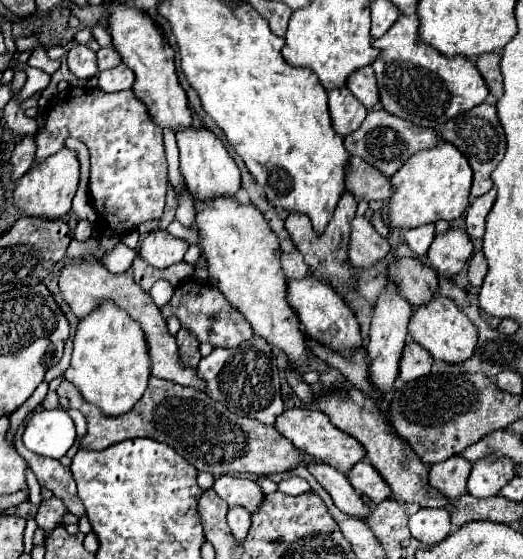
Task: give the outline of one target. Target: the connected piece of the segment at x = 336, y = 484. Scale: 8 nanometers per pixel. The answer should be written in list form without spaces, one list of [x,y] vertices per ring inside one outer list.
[[[311,460],[305,466],[317,478],[317,482],[331,494],[331,498],[339,510],[345,510],[353,518],[365,518],[365,504],[361,500],[361,494],[357,494],[351,488],[351,482],[347,480],[345,474],[341,474],[333,466],[329,466],[325,462],[317,462],[317,460]]]

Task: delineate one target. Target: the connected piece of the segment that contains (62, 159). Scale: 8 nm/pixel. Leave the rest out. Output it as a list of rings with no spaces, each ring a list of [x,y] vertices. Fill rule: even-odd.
[[[61,148],[59,152],[51,154],[49,160],[35,164],[25,172],[25,176],[17,182],[17,188],[13,192],[15,206],[25,214],[25,216],[37,216],[37,218],[63,218],[71,210],[71,200],[77,192],[79,186],[79,158],[75,150]]]

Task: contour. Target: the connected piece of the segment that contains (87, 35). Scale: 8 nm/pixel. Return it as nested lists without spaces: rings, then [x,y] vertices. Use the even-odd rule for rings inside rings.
[[[85,28],[85,30],[81,30],[81,32],[77,32],[77,36],[75,36],[75,40],[77,42],[81,42],[81,44],[85,44],[85,46],[89,46],[91,50],[99,50],[99,44],[97,44],[97,40],[93,38],[93,34],[91,34],[91,30],[89,28]]]

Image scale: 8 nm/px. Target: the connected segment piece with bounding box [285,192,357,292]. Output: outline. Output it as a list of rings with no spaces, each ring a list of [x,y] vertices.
[[[345,192],[335,208],[335,214],[333,214],[333,220],[329,222],[329,226],[325,228],[325,232],[321,236],[317,236],[313,232],[313,226],[309,224],[309,218],[307,216],[301,216],[301,214],[289,214],[287,220],[285,220],[285,230],[289,232],[295,248],[305,256],[305,264],[309,266],[309,270],[321,278],[335,278],[335,284],[341,286],[341,288],[349,288],[351,292],[355,290],[357,286],[357,276],[353,272],[353,266],[349,264],[349,256],[347,256],[347,250],[349,250],[349,234],[351,234],[351,220],[355,218],[355,212],[357,212],[357,202],[353,200],[353,196],[349,196],[349,192]]]

